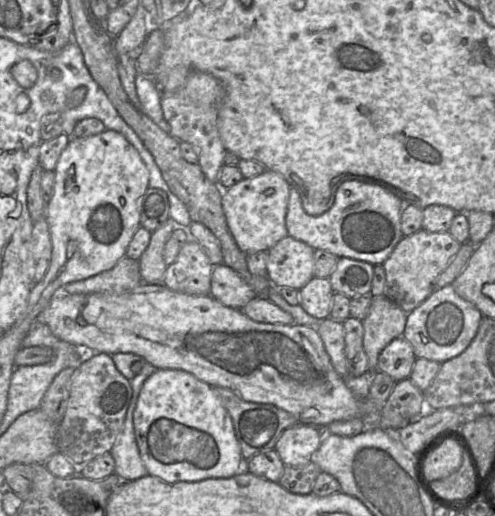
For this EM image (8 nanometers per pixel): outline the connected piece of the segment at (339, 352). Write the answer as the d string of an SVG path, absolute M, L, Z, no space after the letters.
M328 317L318 323L316 330L324 343L333 368L344 378L348 374L348 365L345 357L343 322Z

